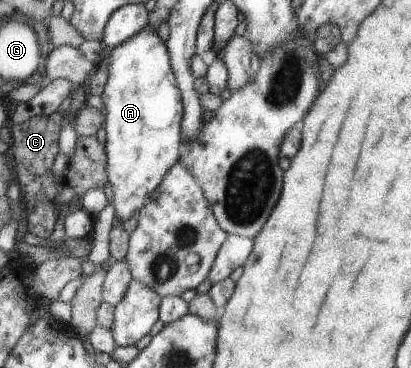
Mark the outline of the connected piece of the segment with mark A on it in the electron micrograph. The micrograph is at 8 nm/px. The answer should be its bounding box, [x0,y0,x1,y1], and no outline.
[100,24,182,223]

